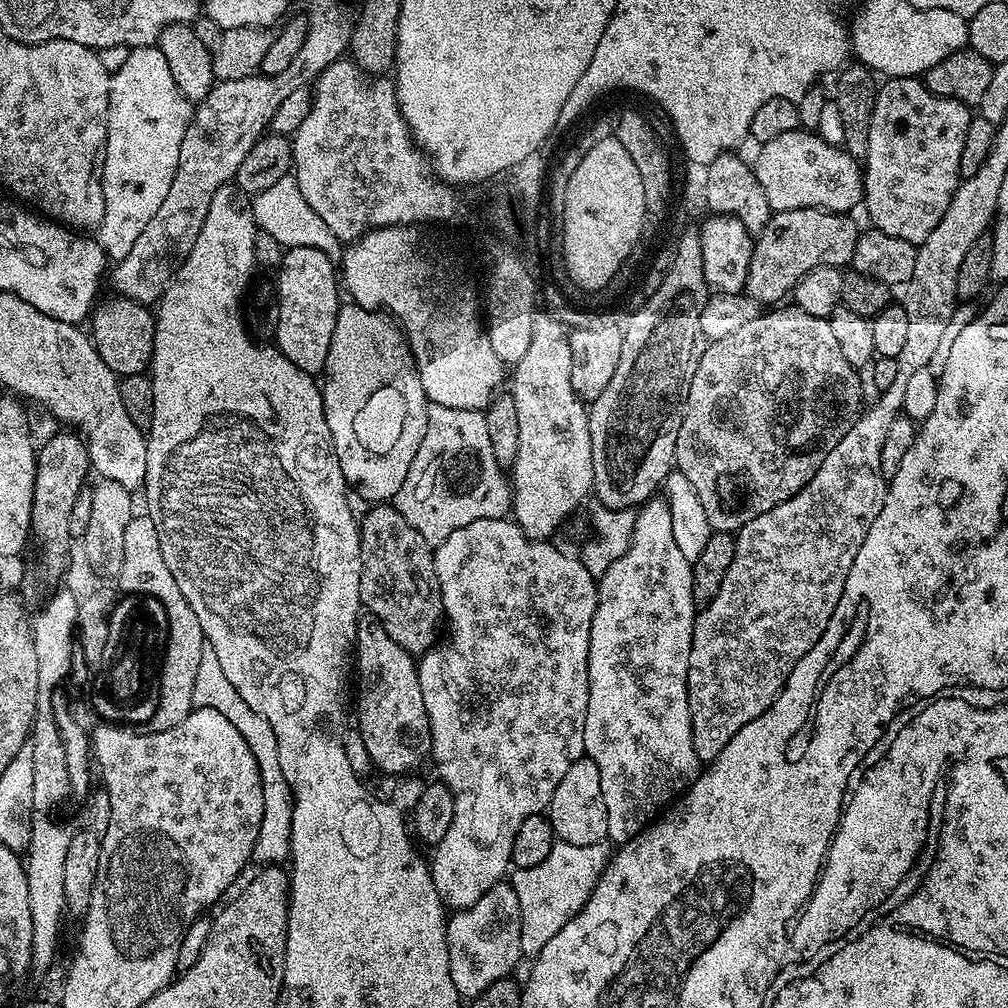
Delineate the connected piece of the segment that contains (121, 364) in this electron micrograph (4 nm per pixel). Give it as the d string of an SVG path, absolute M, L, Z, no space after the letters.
M115 298L106 300L93 309L90 316L90 338L106 366L117 375L141 375L150 365L153 356L155 315L145 305L134 300Z

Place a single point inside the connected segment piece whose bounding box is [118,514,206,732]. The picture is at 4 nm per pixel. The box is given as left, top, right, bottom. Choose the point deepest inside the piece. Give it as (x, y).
(144, 572)

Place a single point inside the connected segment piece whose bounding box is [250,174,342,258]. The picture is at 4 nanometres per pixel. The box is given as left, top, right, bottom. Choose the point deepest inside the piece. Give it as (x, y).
(281, 211)

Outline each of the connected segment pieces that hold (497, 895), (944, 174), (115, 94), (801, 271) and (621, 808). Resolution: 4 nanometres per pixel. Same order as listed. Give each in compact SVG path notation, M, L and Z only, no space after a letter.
M511 883L496 884L469 908L453 911L447 921L450 978L462 998L475 998L488 986L494 986L494 982L507 980L513 975L516 963L522 960L522 926L518 894L514 894Z
M908 76L894 77L879 85L876 101L870 118L870 142L868 155L863 157L864 199L862 208L868 211L871 227L882 230L882 234L894 234L906 242L919 245L930 238L930 230L942 222L950 198L954 198L956 188L962 179L962 142L966 142L966 130L970 126L973 113L969 105L954 98L934 94L926 87L923 79Z
M159 47L133 48L127 53L128 56L120 64L120 69L110 75L110 106L108 107L108 137L106 138L106 154L104 155L104 217L98 229L100 244L109 257L116 258L130 250L146 222L154 218L158 206L166 199L170 190L170 182L174 182L174 170L178 170L178 150L182 150L182 134L190 122L194 111L193 101L184 97L178 90L178 82L174 82L174 74L170 74L170 66L166 66L166 58L162 58Z
M823 208L773 212L752 245L750 268L744 282L746 295L760 306L772 306L783 301L780 299L787 292L789 295L810 270L851 265L854 246L861 233L852 218L843 212L825 212Z
M662 498L646 500L636 512L630 546L606 574L598 577L594 622L590 622L590 702L586 706L584 755L591 758L594 766L598 766L598 774L602 774L608 840L613 845L622 845L643 832L702 771L702 761L694 754L688 701L688 667L697 611L692 593L692 566L674 543L670 506Z

